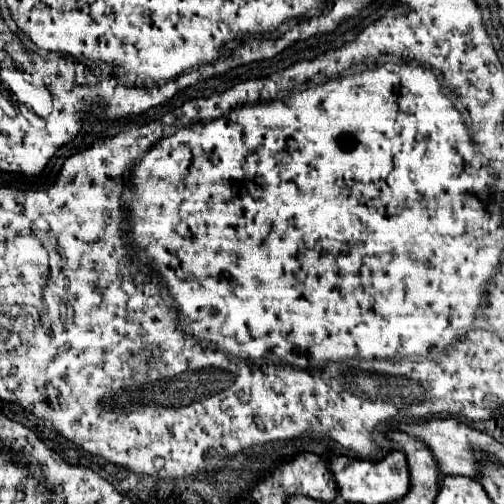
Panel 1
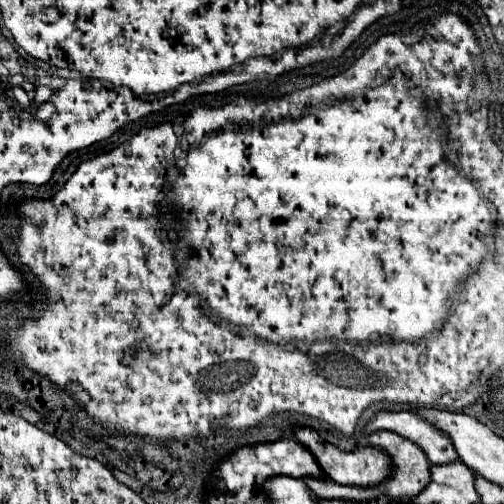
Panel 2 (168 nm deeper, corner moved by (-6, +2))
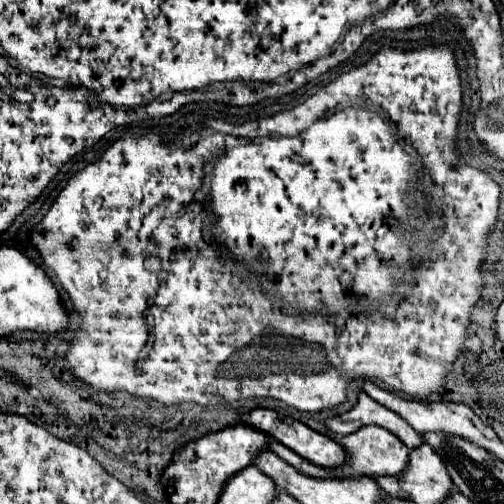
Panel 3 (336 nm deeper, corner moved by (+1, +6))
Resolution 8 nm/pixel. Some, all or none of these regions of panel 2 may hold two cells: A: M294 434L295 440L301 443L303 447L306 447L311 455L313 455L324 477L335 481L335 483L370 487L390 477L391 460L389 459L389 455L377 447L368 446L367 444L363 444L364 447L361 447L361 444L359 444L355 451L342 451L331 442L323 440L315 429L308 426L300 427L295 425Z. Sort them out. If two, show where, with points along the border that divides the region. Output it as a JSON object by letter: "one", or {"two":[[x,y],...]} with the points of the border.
{"A":"one"}

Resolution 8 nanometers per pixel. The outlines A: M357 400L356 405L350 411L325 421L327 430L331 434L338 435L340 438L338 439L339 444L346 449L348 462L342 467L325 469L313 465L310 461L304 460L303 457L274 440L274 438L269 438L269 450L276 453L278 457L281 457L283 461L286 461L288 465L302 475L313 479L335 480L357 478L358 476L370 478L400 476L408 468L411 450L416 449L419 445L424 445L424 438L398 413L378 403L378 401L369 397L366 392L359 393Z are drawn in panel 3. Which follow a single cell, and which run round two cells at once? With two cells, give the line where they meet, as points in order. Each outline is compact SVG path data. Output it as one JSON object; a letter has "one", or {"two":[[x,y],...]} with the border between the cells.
{"A":{"two":[[339,437],[354,432],[362,426],[377,424],[394,434],[410,450]]}}

